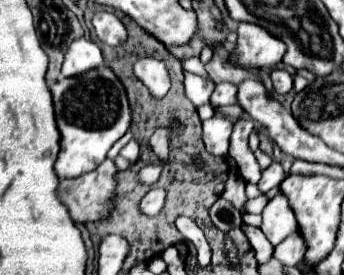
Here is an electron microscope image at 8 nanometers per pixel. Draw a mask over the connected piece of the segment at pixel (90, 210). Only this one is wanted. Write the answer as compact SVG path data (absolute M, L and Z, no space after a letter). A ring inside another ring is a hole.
M106 158L94 172L72 180L60 180L58 196L66 204L74 222L94 222L108 216L112 210L112 190L116 186L114 176L118 168Z

